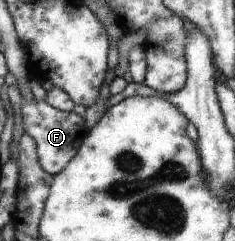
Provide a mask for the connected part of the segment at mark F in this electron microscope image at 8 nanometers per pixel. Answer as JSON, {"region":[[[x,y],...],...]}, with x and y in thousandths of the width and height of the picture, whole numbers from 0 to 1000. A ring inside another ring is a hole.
{"region":[[[94,411],[89,440],[102,552],[123,556],[153,593],[157,660],[170,689],[230,730],[247,722],[332,631],[336,602],[366,560],[353,535],[362,490],[315,469],[264,465],[196,419]]]}

